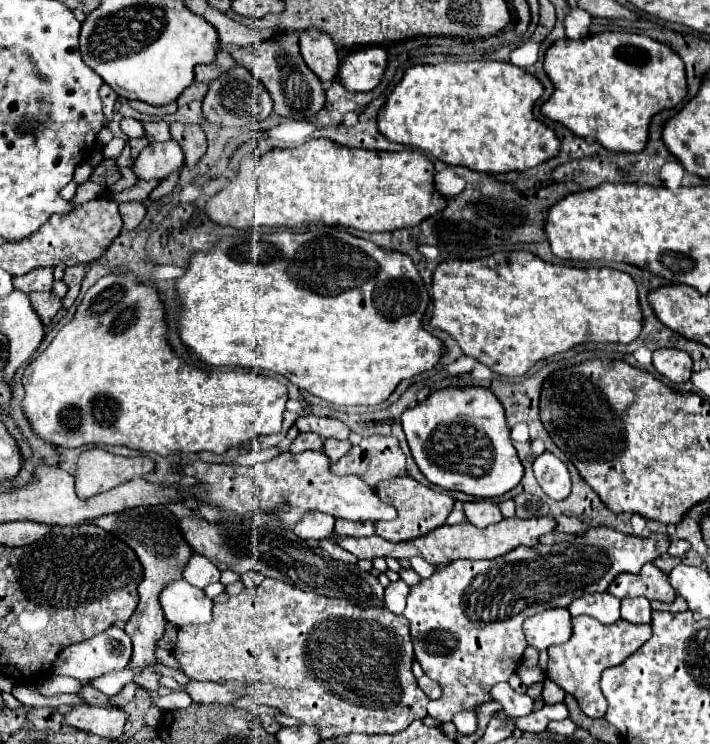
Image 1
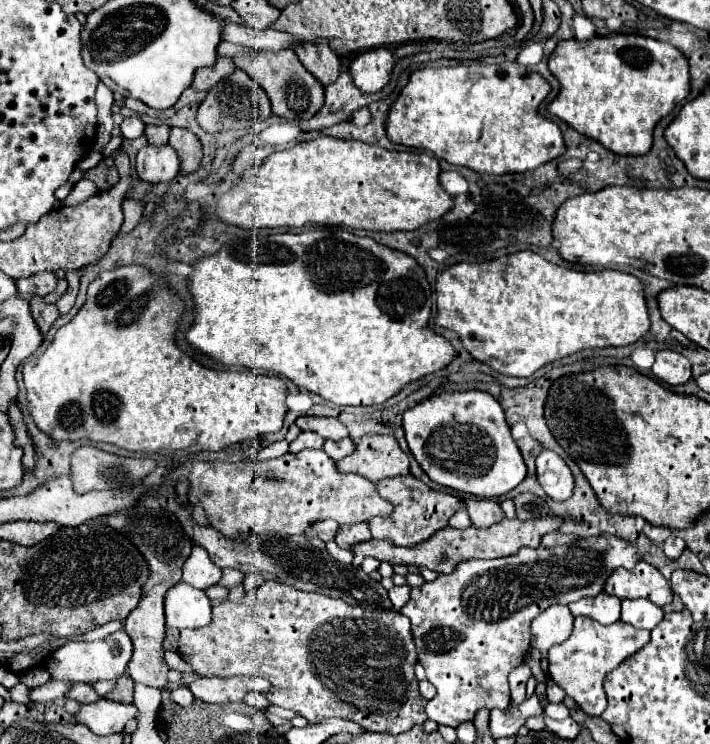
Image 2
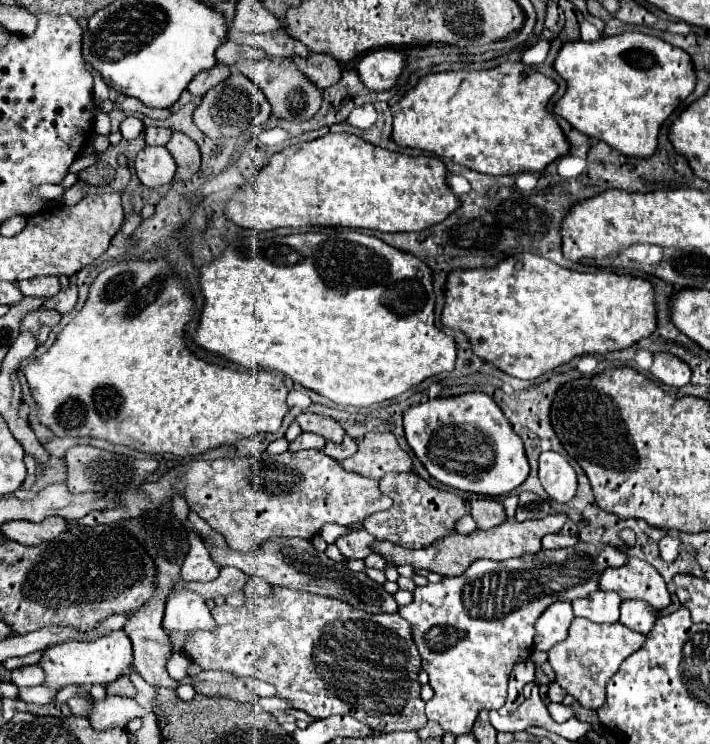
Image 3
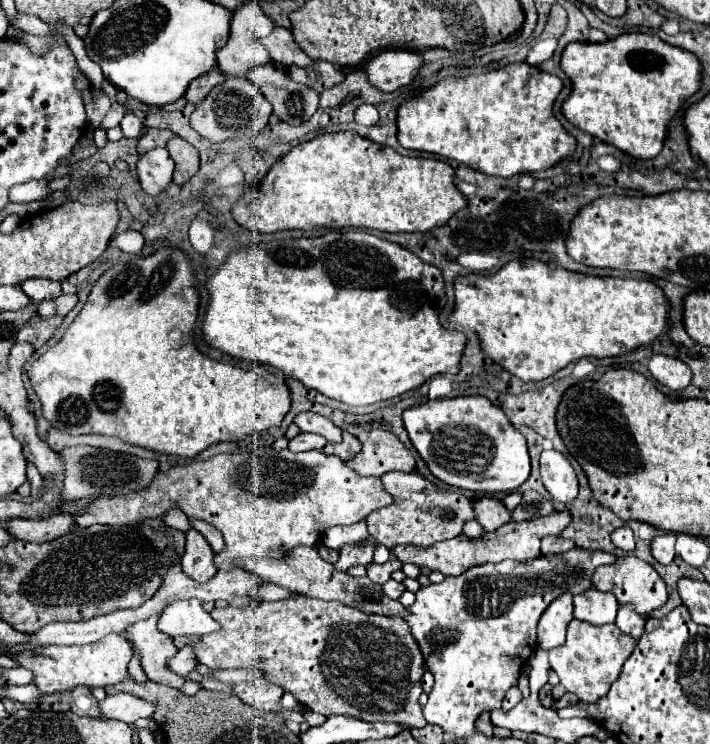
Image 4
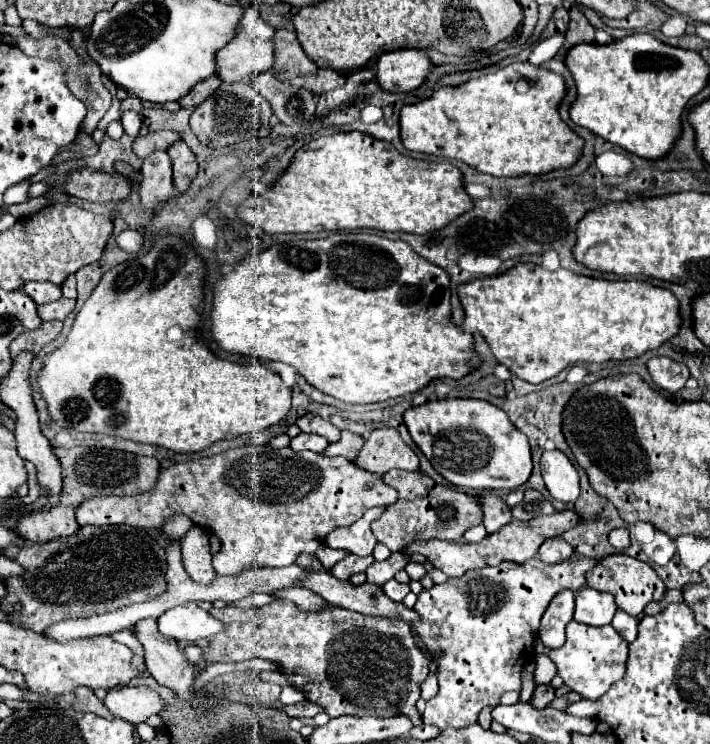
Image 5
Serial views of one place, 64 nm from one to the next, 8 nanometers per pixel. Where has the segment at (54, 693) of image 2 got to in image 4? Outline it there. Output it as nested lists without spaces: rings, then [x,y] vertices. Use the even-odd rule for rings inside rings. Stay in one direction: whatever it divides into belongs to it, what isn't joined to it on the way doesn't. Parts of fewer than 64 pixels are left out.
[[[34,684],[28,686],[6,686],[6,698],[10,700],[18,700],[18,702],[38,702],[38,698],[42,696],[40,690]]]

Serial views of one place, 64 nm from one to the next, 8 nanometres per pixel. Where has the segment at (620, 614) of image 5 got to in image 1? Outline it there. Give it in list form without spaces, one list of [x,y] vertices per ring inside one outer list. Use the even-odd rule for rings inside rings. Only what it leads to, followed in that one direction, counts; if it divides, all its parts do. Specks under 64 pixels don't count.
[[[624,598],[622,618],[632,624],[652,624],[652,606],[648,598]]]

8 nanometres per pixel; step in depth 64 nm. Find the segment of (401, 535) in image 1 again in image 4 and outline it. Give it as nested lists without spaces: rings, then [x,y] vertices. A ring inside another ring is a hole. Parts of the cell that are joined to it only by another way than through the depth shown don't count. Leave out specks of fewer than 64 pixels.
[[[388,472],[382,476],[384,488],[392,494],[394,502],[388,508],[372,512],[366,522],[368,522],[368,532],[370,536],[386,546],[394,548],[398,544],[416,544],[416,546],[430,546],[434,542],[450,540],[454,536],[462,534],[462,528],[468,520],[476,520],[476,512],[472,508],[472,500],[464,496],[458,490],[444,490],[426,480],[422,474],[412,472]]]

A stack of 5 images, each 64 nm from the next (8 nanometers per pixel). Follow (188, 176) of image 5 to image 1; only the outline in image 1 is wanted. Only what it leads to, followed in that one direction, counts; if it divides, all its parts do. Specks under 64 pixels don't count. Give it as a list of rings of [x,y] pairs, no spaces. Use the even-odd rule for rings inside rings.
[[[170,124],[170,136],[184,152],[184,166],[196,166],[206,152],[206,134],[192,124]]]

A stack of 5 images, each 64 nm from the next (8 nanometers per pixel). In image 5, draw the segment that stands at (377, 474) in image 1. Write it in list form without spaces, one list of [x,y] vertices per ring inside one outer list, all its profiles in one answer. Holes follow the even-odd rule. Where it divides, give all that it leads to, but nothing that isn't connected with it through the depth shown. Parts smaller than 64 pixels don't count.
[[[380,428],[370,434],[356,464],[372,474],[384,476],[392,468],[408,472],[418,470],[418,456],[394,428]]]

